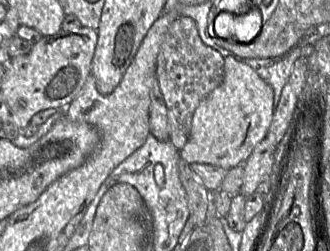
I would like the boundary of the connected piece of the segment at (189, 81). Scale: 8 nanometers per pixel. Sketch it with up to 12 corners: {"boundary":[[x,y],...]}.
{"boundary":[[191,17],[170,24],[156,76],[180,151],[224,56]]}

